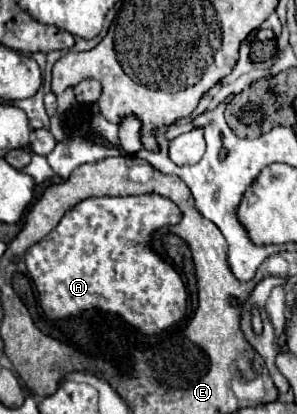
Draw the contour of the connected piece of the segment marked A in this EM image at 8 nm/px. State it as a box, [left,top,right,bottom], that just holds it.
[27,194,187,335]

